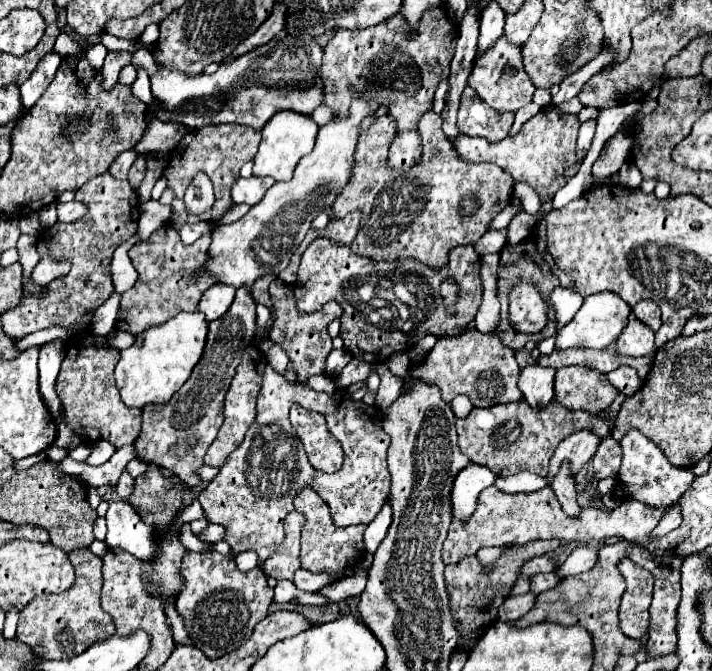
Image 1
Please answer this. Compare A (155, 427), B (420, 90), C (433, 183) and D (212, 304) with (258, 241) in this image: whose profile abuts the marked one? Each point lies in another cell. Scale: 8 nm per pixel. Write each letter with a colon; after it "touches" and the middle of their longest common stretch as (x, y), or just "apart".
A: touches (243, 285)
B: touches (351, 103)
C: touches (350, 170)
D: touches (225, 284)

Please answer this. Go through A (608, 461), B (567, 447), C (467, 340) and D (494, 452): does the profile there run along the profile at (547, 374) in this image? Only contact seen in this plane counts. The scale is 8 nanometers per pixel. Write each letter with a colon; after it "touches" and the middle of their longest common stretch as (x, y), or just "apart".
A: apart
B: apart
C: touches (518, 386)
D: touches (536, 408)

